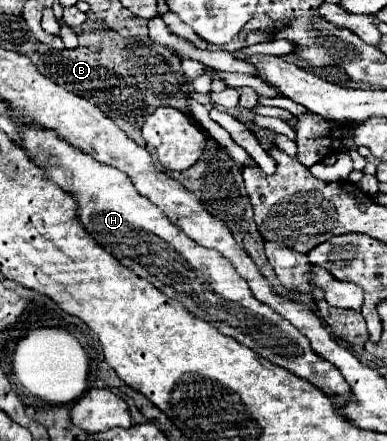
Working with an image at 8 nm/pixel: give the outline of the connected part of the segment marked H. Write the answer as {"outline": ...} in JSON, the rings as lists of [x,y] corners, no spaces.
{"outline":[[[39,127],[23,129],[23,147],[35,149],[35,161],[43,163],[45,175],[65,191],[71,191],[79,203],[79,219],[87,233],[125,267],[153,283],[167,297],[181,301],[195,317],[215,325],[221,333],[237,339],[257,355],[317,385],[323,393],[351,397],[343,375],[325,359],[313,353],[309,339],[287,323],[265,303],[259,303],[247,281],[239,277],[229,259],[215,249],[205,249],[189,239],[183,229],[173,225],[159,207],[139,195],[133,183],[115,167],[107,167],[83,151],[63,143],[59,135]]]}

